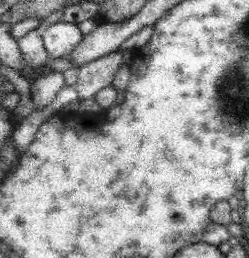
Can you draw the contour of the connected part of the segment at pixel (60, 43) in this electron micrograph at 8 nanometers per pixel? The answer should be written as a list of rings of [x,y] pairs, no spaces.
[[[69,22],[51,24],[43,32],[43,42],[47,48],[49,60],[69,58],[73,54],[73,50],[81,44],[81,40],[83,40],[83,34],[79,32],[77,24],[69,24]]]

